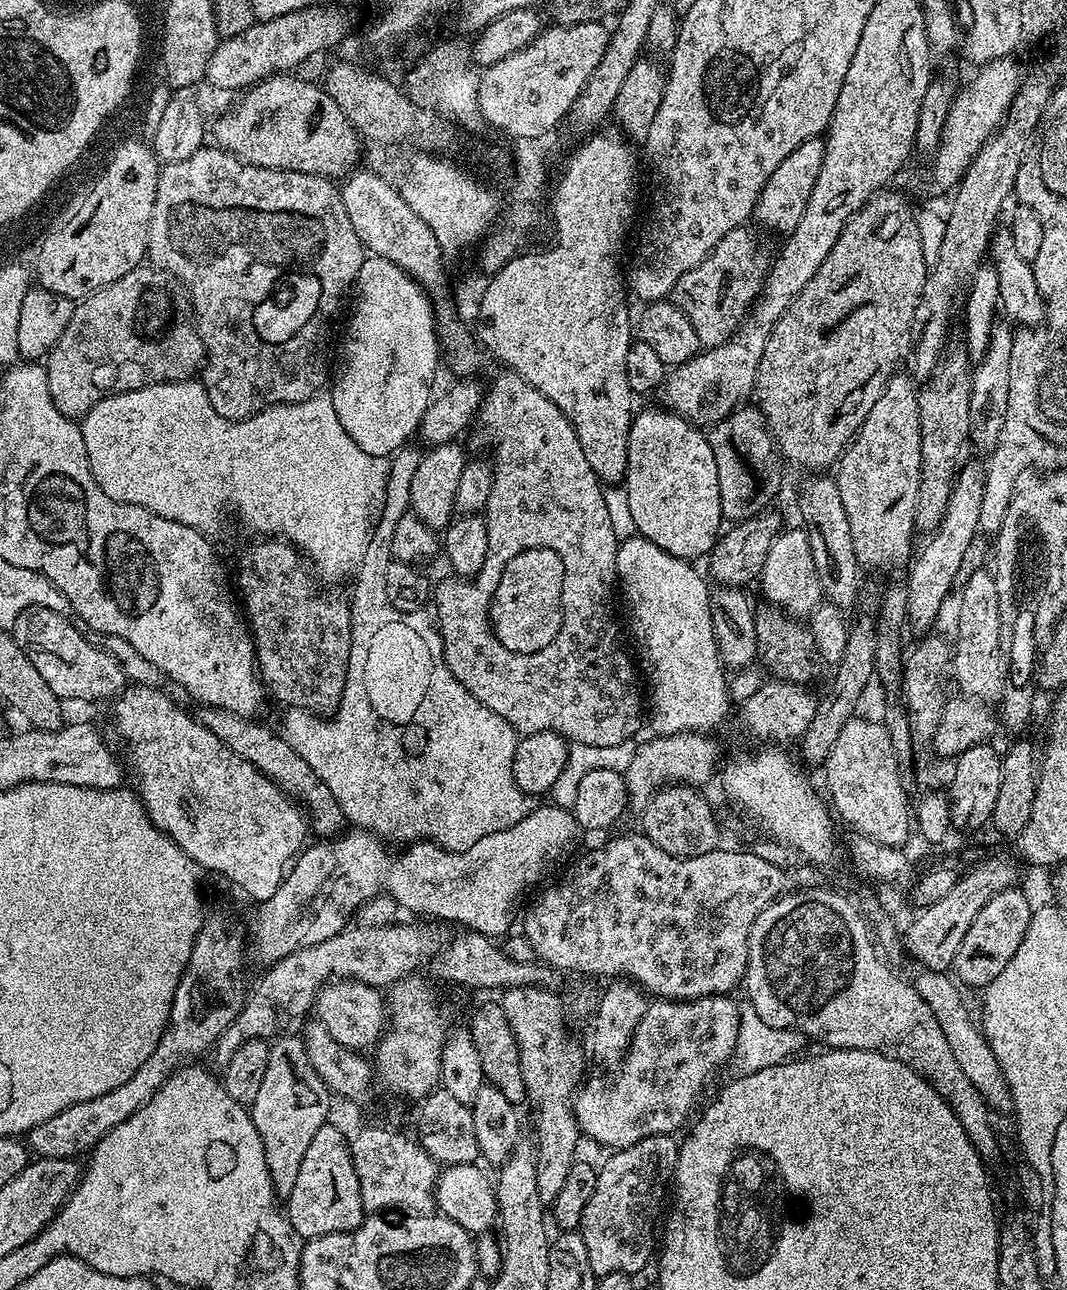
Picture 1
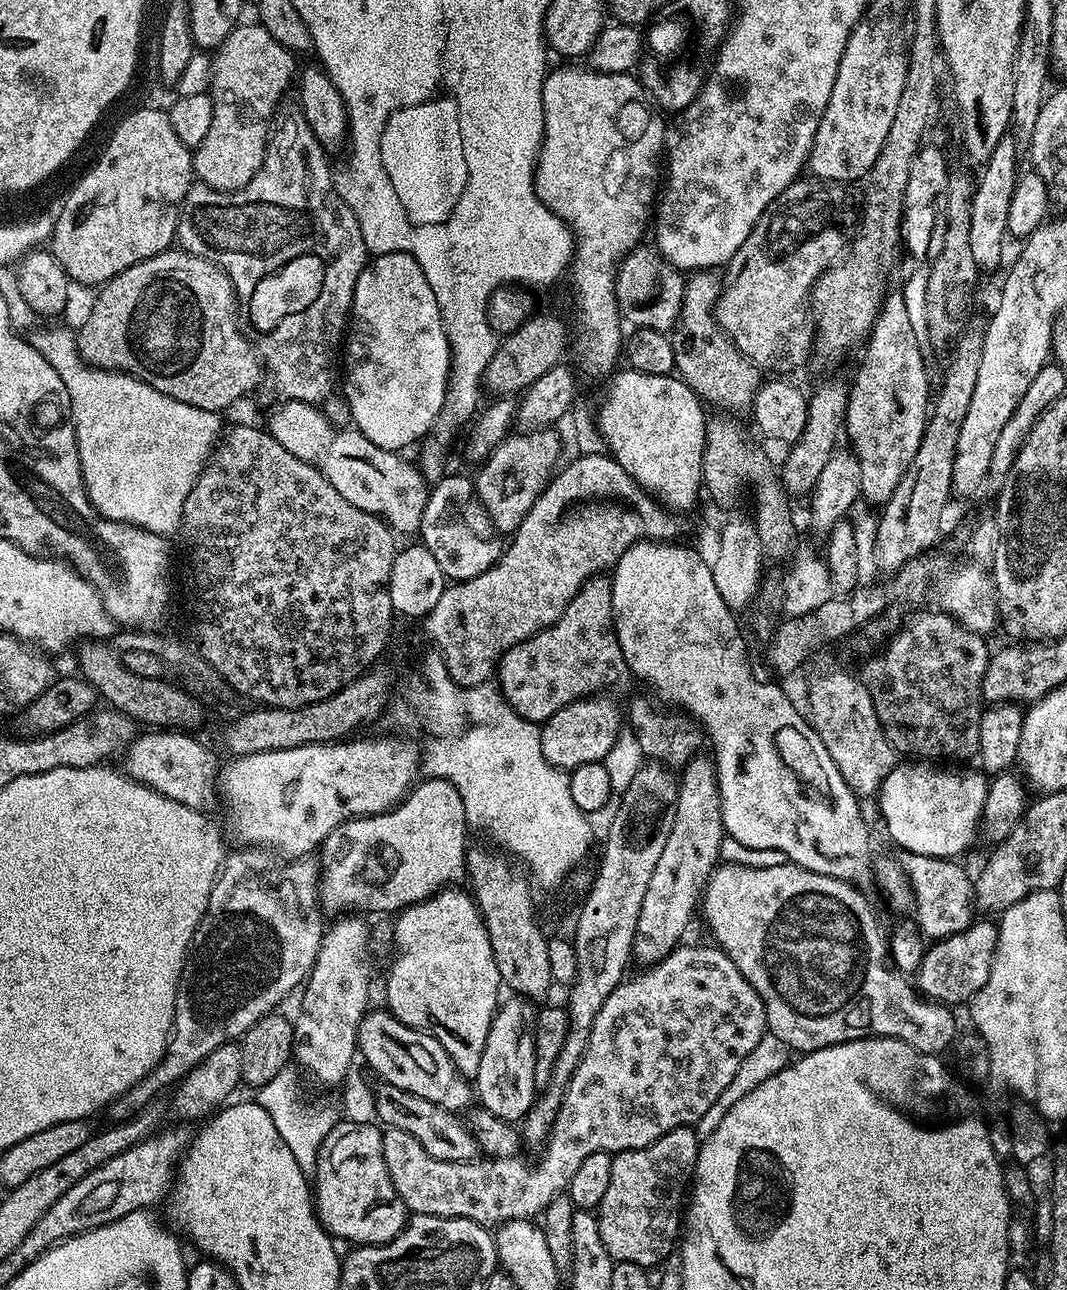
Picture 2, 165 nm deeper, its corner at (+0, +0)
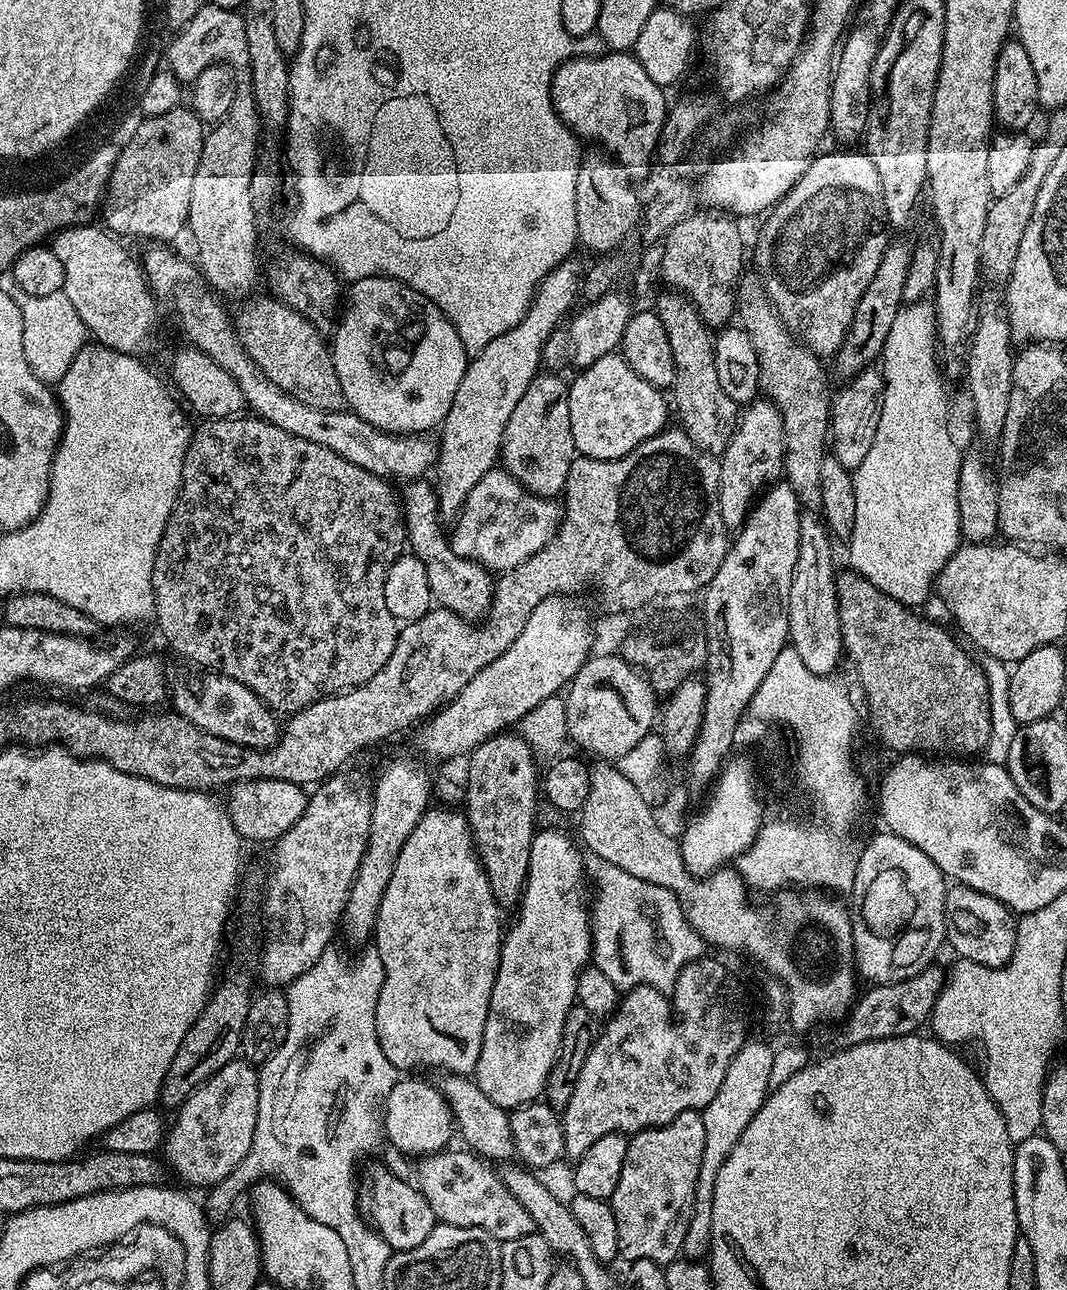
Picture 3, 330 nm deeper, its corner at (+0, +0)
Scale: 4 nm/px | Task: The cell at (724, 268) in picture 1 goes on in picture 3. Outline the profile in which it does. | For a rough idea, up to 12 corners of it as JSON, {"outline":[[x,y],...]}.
{"outline":[[863,150],[824,152],[763,217],[756,268],[835,357],[890,239]]}

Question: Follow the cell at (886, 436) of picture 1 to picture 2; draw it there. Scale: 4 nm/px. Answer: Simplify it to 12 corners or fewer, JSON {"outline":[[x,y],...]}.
{"outline":[[885,291],[844,415],[883,506],[930,415],[921,337]]}

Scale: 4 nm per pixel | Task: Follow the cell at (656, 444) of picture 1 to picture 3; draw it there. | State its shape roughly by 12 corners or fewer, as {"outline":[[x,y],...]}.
{"outline":[[623,355],[568,386],[581,456],[606,460],[655,440],[665,393]]}

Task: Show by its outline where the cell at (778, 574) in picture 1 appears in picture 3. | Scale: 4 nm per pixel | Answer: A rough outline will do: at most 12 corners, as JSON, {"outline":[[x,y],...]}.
{"outline":[[857,372],[830,404],[830,452],[854,470],[874,446],[884,373]]}

